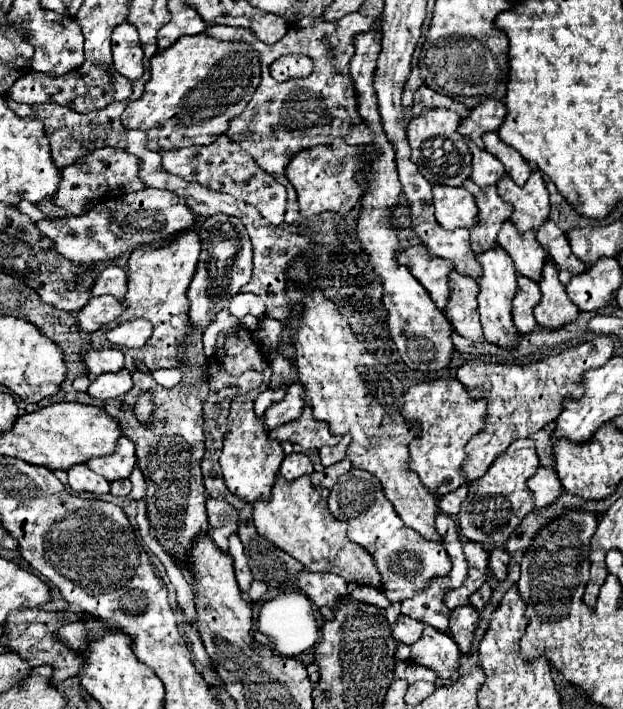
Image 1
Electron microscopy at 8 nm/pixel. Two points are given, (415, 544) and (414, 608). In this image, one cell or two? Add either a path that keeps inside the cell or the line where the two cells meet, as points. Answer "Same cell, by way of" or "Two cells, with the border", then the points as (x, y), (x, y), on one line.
Two cells, with the border (402, 603), (418, 593), (424, 592), (434, 579), (440, 579), (440, 577), (449, 575), (452, 562), (443, 543)

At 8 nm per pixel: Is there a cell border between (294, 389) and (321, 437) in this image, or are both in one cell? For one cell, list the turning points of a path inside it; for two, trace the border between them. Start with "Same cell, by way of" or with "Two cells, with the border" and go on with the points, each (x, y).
Two cells, with the border (268, 431), (280, 428), (283, 424), (293, 423), (293, 420), (301, 417), (303, 408), (306, 405)

